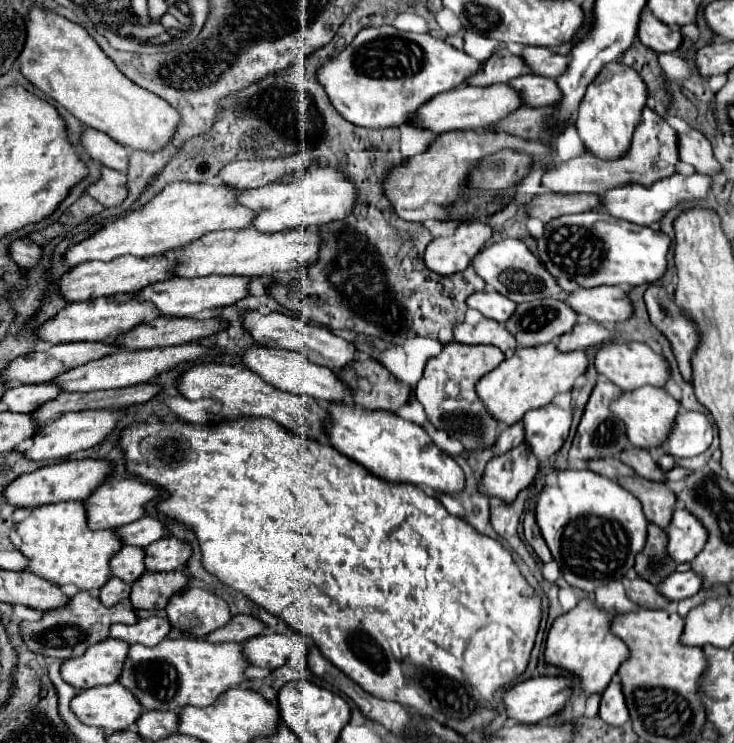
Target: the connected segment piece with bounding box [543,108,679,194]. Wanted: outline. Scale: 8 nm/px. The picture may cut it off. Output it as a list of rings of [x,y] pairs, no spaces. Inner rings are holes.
[[[651,108],[643,110],[643,122],[637,126],[631,150],[627,152],[627,158],[621,158],[617,162],[607,162],[599,160],[593,154],[585,152],[579,158],[573,158],[563,164],[551,166],[543,174],[543,186],[547,186],[553,192],[593,192],[593,194],[603,194],[603,190],[611,190],[615,186],[623,184],[641,184],[641,186],[651,186],[659,178],[667,178],[675,174],[675,164],[679,162],[679,150],[677,150],[677,132]]]

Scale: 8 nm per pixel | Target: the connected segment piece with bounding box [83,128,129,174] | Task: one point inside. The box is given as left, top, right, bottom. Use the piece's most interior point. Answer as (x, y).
(98, 145)

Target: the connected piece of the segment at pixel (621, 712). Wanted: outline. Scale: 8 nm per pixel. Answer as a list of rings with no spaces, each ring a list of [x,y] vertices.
[[[615,678],[603,692],[601,696],[601,706],[599,706],[599,716],[613,726],[621,726],[629,720],[629,710],[623,698],[623,690],[619,686],[619,680]]]

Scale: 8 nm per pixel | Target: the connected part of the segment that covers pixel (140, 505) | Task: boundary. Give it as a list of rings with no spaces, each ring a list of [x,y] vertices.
[[[111,478],[107,482],[103,482],[91,498],[87,498],[85,506],[87,506],[87,520],[89,520],[89,528],[91,530],[115,530],[119,526],[131,524],[139,518],[143,518],[147,514],[147,504],[153,502],[159,496],[159,490],[143,480],[119,480],[119,478]]]

